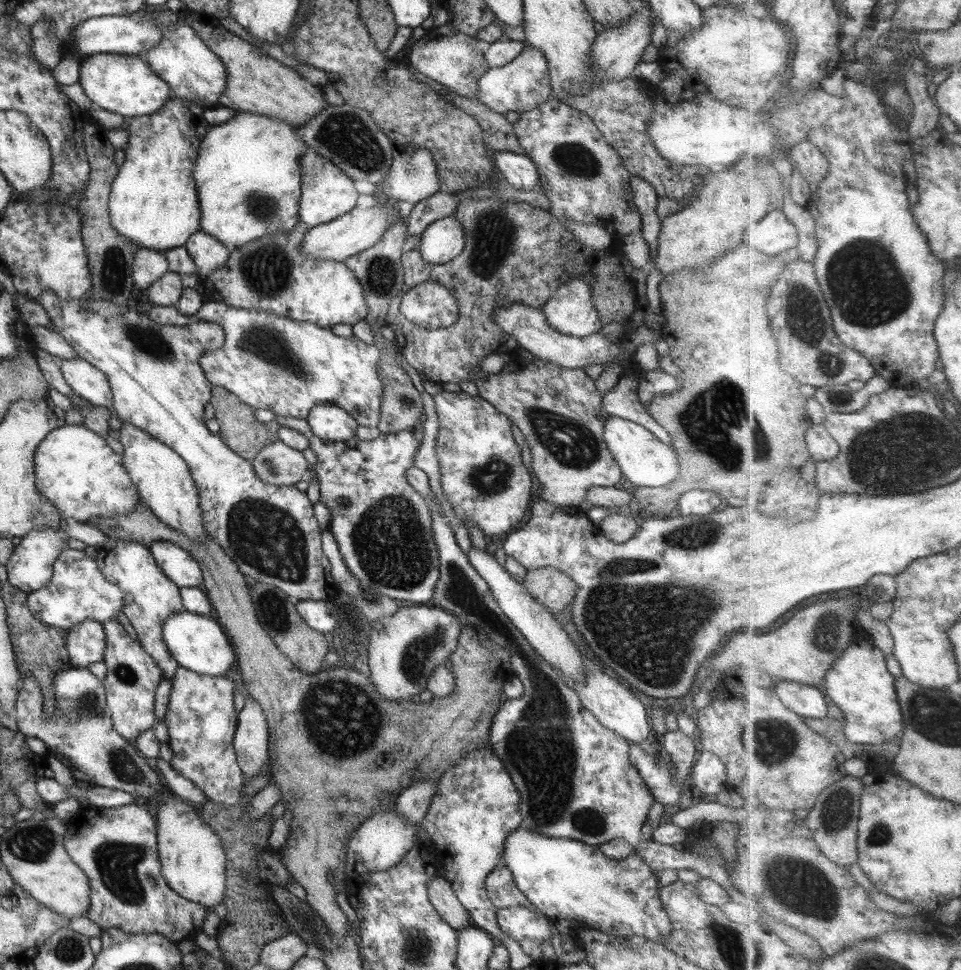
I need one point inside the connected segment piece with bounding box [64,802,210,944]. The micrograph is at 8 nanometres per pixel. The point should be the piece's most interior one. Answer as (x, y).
(117, 848)

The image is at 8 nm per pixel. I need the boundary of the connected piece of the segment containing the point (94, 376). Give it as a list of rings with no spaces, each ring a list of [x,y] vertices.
[[[54,358],[60,367],[63,377],[75,394],[88,400],[93,406],[112,409],[112,388],[106,375],[92,363],[83,358]]]

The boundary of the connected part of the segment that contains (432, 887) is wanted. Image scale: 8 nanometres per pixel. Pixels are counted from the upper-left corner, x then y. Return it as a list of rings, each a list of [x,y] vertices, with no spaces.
[[[437,875],[426,885],[428,885],[428,898],[432,906],[452,928],[459,931],[471,926],[470,913],[456,898],[456,893],[448,880]]]

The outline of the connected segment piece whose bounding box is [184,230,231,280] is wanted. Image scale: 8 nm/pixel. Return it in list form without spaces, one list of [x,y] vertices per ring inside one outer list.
[[[201,230],[190,236],[184,247],[197,265],[202,280],[210,271],[221,269],[231,254],[230,248]]]

